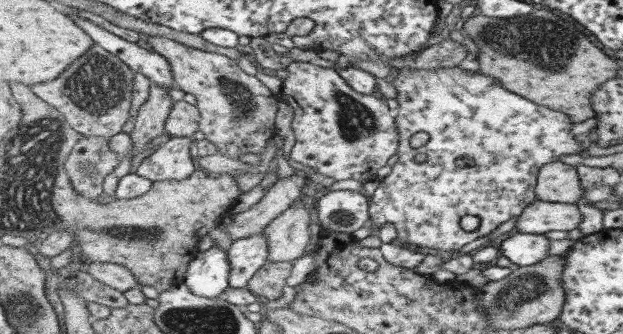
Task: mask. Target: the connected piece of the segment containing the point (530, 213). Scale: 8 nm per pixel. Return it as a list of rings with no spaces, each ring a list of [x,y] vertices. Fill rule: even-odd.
[[[538,200],[524,209],[516,219],[516,233],[568,232],[578,229],[583,217],[577,204]]]

